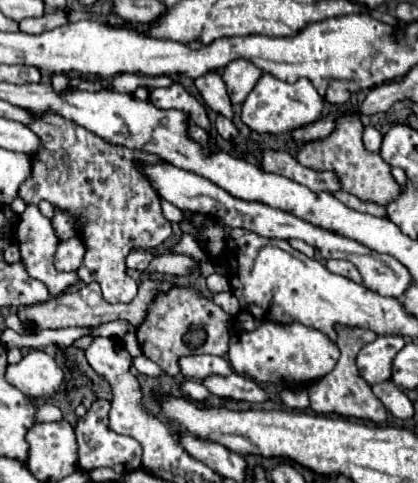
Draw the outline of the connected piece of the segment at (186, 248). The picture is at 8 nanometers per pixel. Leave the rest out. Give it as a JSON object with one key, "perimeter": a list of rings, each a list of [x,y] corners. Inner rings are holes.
{"perimeter":[[[184,234],[184,236],[182,236],[182,240],[174,246],[174,252],[192,256],[194,260],[202,260],[202,258],[206,256],[206,254],[202,252],[202,246],[198,244],[198,240],[194,240],[194,236],[190,236],[190,234]]]}

